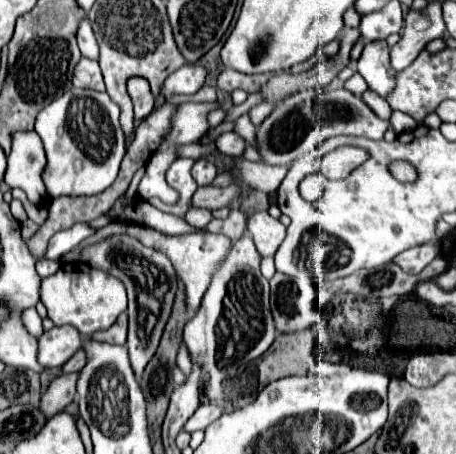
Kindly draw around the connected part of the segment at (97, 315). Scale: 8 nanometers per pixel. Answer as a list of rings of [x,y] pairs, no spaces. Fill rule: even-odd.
[[[82,261],[64,263],[58,273],[42,279],[40,283],[40,301],[44,303],[48,317],[54,325],[72,325],[84,337],[90,337],[94,331],[108,329],[116,317],[126,311],[126,289],[124,283],[110,273],[92,269]]]

